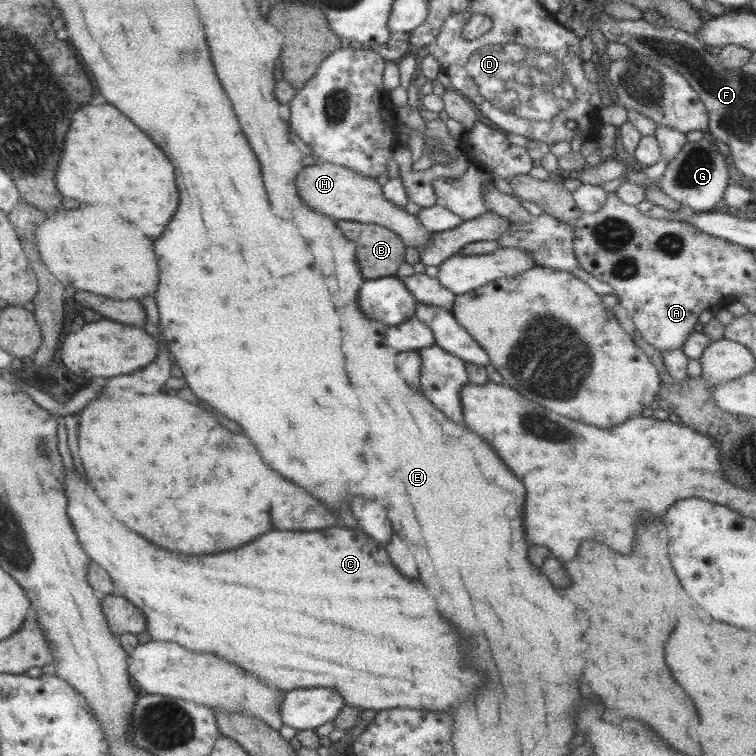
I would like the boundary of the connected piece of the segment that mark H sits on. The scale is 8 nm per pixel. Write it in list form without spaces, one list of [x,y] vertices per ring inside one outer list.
[[[315,162],[295,176],[297,196],[313,210],[335,220],[362,222],[368,225],[379,225],[392,230],[403,241],[405,246],[417,248],[428,241],[431,234],[420,224],[415,214],[408,214],[403,206],[395,206],[382,193],[375,178],[365,178],[348,168],[331,163]]]

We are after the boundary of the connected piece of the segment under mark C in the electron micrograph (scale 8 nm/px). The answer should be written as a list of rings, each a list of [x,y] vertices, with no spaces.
[[[64,472],[65,497],[67,497],[67,519],[77,535],[77,543],[89,557],[89,561],[97,564],[102,570],[107,571],[113,583],[112,595],[126,598],[135,608],[138,608],[147,621],[147,634],[151,640],[169,641],[179,644],[191,652],[205,652],[215,654],[219,658],[225,658],[227,662],[239,666],[241,670],[265,680],[267,685],[280,688],[283,691],[300,688],[333,688],[339,692],[342,702],[347,706],[358,706],[364,710],[385,709],[415,709],[415,710],[451,710],[453,702],[469,692],[475,692],[483,684],[483,674],[479,674],[475,668],[465,666],[463,656],[463,638],[461,634],[449,626],[449,622],[437,612],[433,598],[427,594],[423,582],[409,580],[403,574],[397,572],[397,568],[389,562],[385,548],[365,536],[359,528],[347,530],[347,528],[325,528],[325,530],[313,530],[313,532],[289,532],[289,530],[271,530],[261,534],[259,538],[247,542],[241,548],[225,550],[219,554],[205,554],[205,556],[189,556],[171,552],[165,548],[159,548],[151,544],[149,540],[141,538],[139,534],[131,532],[127,526],[123,526],[115,516],[103,506],[103,502],[97,498],[95,490],[85,484],[77,472]]]

